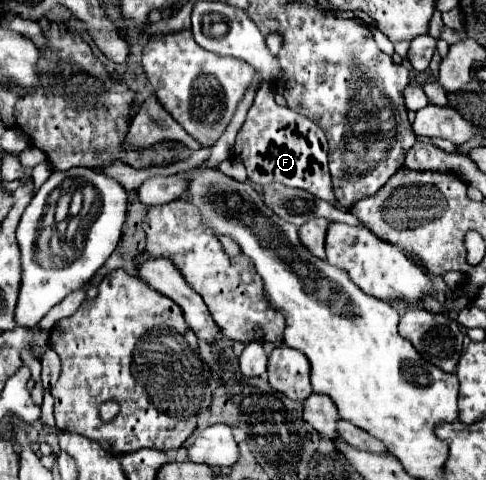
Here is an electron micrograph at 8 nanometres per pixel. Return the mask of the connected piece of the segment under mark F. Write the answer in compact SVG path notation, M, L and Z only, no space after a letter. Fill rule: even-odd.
M265 83L257 91L255 103L251 105L245 123L243 123L241 131L237 133L237 143L235 143L233 155L235 155L235 161L245 165L247 175L253 183L259 183L259 185L285 183L289 187L305 189L305 191L329 201L331 205L337 205L337 201L333 201L333 191L331 191L331 175L329 175L329 167L327 167L327 139L325 139L323 131L317 127L317 123L309 121L307 117L299 115L297 111L291 111L289 107L277 105L275 91L271 89L269 83Z

